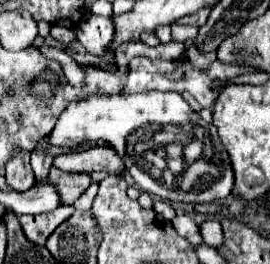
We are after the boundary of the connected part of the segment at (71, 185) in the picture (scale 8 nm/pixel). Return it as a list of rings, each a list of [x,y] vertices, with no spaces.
[[[52,167],[46,183],[56,183],[56,191],[60,191],[62,203],[72,205],[72,201],[78,199],[88,189],[88,185],[92,183],[92,177],[84,173],[60,173],[60,171],[54,171]]]

